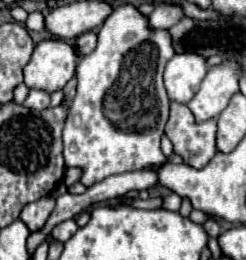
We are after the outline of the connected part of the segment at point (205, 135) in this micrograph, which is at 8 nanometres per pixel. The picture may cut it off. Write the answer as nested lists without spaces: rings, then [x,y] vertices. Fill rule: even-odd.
[[[171,104],[165,134],[173,142],[175,154],[179,154],[185,164],[203,168],[211,160],[211,150],[215,152],[217,122],[207,120],[197,124],[189,112],[191,110],[185,104]]]

